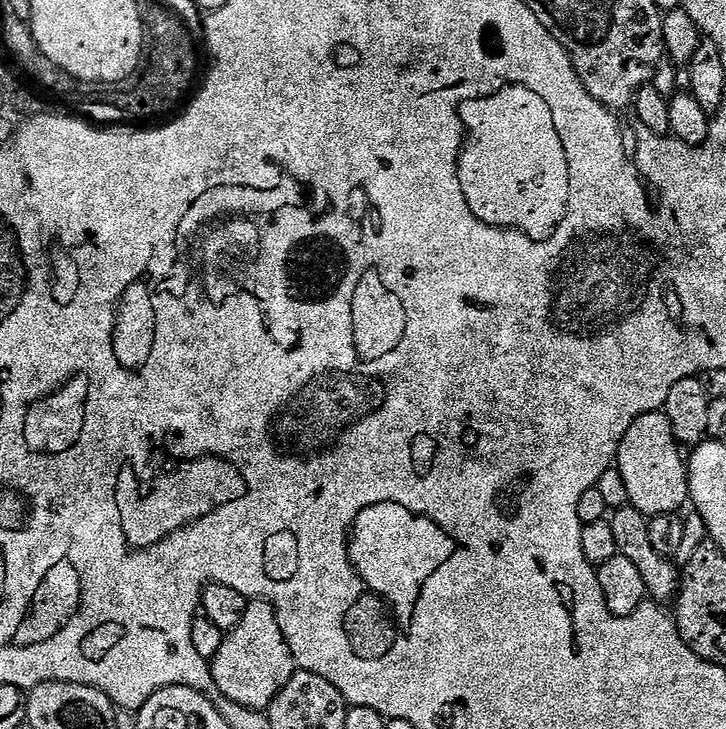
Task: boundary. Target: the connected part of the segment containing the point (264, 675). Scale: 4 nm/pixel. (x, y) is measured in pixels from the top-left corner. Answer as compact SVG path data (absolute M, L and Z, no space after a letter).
M252 600L242 622L227 633L222 650L210 661L213 680L226 699L238 706L267 710L298 671L298 662L278 626L276 608L265 600Z

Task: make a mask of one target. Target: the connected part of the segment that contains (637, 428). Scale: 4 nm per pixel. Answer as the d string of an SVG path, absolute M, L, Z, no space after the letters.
M663 411L642 414L642 418L626 430L626 438L622 438L616 455L615 467L622 474L622 482L626 482L629 505L638 509L644 517L679 513L680 507L689 503L688 466L685 453L680 452L683 452L682 446L676 441L670 418Z

